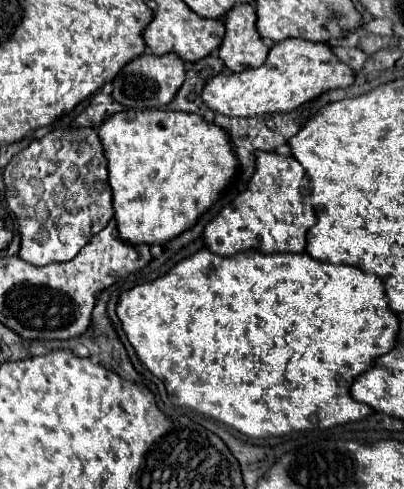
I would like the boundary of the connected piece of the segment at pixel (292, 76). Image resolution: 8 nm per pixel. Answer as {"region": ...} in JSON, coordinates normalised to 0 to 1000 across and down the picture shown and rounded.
{"region":[[[710,80],[681,88],[661,125],[636,141],[601,149],[542,149],[502,182],[502,207],[517,223],[567,239],[631,239],[671,231],[720,231],[750,211],[785,202],[819,182],[859,182],[879,170],[879,149],[839,125],[814,92],[765,88],[750,80]]]}

